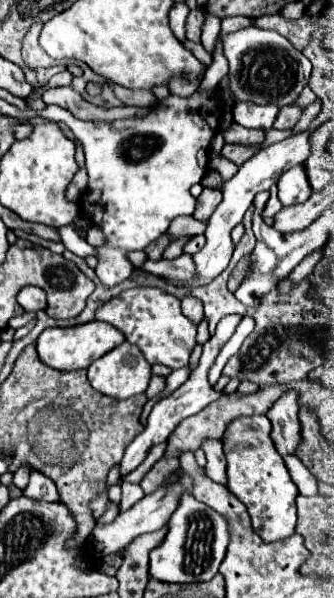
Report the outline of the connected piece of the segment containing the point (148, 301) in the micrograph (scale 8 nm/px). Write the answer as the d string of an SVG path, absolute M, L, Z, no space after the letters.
M125 289L121 295L99 305L99 309L95 311L95 319L111 323L119 331L123 331L125 339L131 345L137 345L151 365L161 363L171 369L179 369L189 363L189 355L195 347L197 325L183 315L179 299L165 289Z

